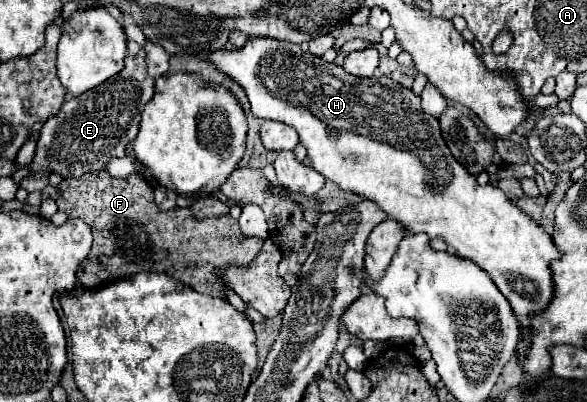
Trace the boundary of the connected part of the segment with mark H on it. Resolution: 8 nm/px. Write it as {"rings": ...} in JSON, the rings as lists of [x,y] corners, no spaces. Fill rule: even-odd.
{"rings":[[[247,38],[239,50],[217,50],[203,58],[245,90],[253,116],[293,126],[299,142],[307,148],[311,166],[327,180],[375,202],[389,218],[401,222],[407,232],[425,232],[429,238],[443,238],[453,254],[473,260],[481,270],[491,274],[491,280],[509,300],[515,314],[527,316],[547,306],[553,296],[549,262],[561,256],[551,236],[499,188],[477,184],[447,150],[439,120],[423,112],[421,98],[411,88],[401,86],[389,76],[351,76],[341,66],[327,64],[323,58],[309,54],[301,44],[277,42],[275,38]]]}

